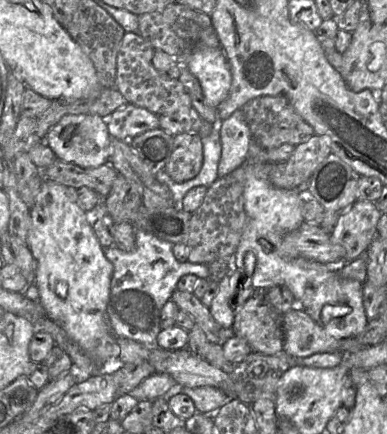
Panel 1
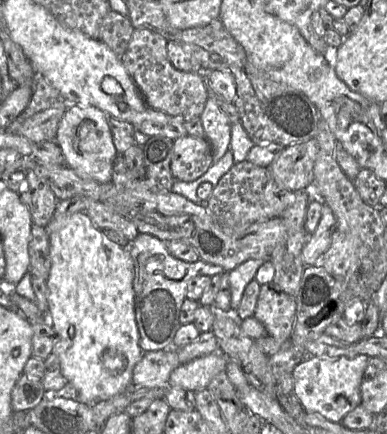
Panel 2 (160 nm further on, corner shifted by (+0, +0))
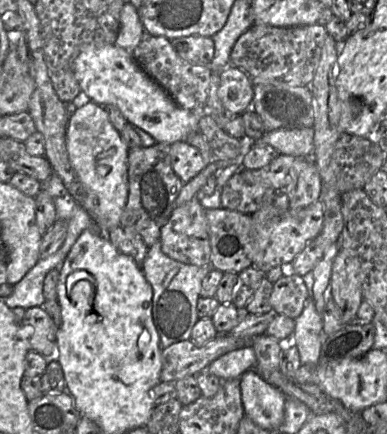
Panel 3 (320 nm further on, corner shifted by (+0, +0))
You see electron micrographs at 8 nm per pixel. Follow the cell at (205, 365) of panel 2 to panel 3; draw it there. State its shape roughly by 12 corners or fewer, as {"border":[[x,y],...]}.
{"border":[[251,345],[228,352],[206,368],[221,380],[253,369]]}

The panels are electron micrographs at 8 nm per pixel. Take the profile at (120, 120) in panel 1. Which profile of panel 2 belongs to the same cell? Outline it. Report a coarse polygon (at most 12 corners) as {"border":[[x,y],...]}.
{"border":[[148,108],[148,118],[132,124],[147,136],[172,140],[187,135],[182,116]]}

